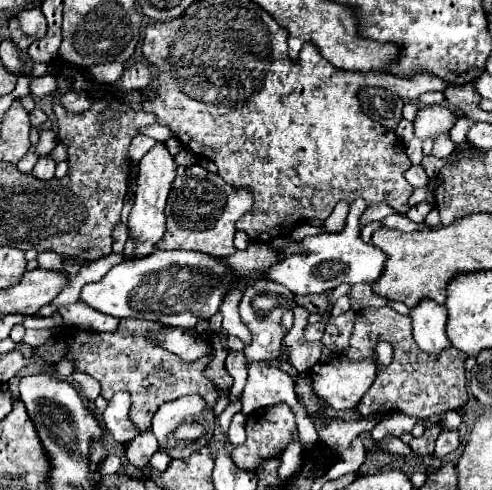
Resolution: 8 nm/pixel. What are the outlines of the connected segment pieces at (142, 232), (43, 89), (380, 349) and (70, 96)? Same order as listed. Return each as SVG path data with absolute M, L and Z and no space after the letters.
M158 141L140 161L140 171L138 171L138 187L136 187L136 201L134 207L130 211L128 217L128 229L134 235L138 247L134 251L134 257L144 257L150 255L154 249L154 243L160 241L160 237L164 235L166 229L166 219L164 219L164 207L166 207L166 199L172 187L172 181L176 177L176 163L174 157L170 155L166 143Z
M45 74L33 79L30 83L30 91L36 97L46 97L56 93L56 79L52 75Z
M379 342L375 347L377 361L383 365L389 365L393 361L394 350L390 343Z
M68 91L60 95L60 103L66 111L70 113L84 113L90 109L92 99L86 93L76 93L76 91Z

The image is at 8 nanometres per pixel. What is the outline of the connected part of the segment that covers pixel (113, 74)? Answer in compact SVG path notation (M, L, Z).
M104 63L104 65L94 65L88 69L90 77L94 81L100 81L100 83L116 83L122 73L124 73L126 65L124 63Z

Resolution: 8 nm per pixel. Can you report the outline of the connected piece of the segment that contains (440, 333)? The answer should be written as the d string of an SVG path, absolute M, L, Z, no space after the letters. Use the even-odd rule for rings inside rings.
M422 301L410 311L414 341L426 353L444 353L452 345L446 337L446 307L434 301Z

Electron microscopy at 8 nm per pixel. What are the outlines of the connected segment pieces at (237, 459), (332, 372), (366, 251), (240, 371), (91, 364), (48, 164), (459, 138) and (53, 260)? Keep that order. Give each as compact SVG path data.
M280 403L280 405L272 405L268 409L260 409L256 413L252 413L246 421L246 443L238 445L232 449L230 457L232 461L244 469L244 471L254 471L258 469L268 457L280 455L290 441L298 441L298 429L296 429L296 417L292 413L292 409L288 409L288 405Z
M334 353L326 363L312 367L314 389L320 399L336 411L352 409L360 403L360 397L372 387L376 379L376 359L348 361L346 355Z
M356 199L348 213L346 227L336 235L316 235L316 237L304 237L302 241L292 241L290 237L276 237L270 245L280 253L280 261L270 265L264 273L256 273L248 279L246 287L252 287L260 277L268 277L270 281L276 281L290 289L294 295L312 295L312 293L324 293L328 289L336 289L340 283L370 283L376 281L382 273L386 255L376 249L370 243L364 243L361 239L361 227L358 227L358 217L364 213L367 203L364 199Z
M229 351L225 360L225 368L233 378L233 385L229 394L229 403L238 399L247 381L246 357L242 351Z
M122 319L114 333L94 333L80 331L76 327L66 327L60 333L60 341L66 343L66 359L74 361L74 371L82 371L92 375L102 385L102 397L112 399L118 391L128 391L132 397L130 421L140 429L140 433L150 429L150 421L158 407L166 401L178 399L182 395L200 395L208 407L214 407L220 399L218 385L204 375L208 369L214 349L206 353L206 357L196 359L192 363L180 361L174 353L168 353L160 343L156 343L148 333L158 333L160 329L168 329L168 325L142 321L142 319Z
M46 155L46 157L40 157L38 163L36 163L34 169L32 169L32 175L34 175L36 179L50 181L50 179L54 179L54 167L56 167L56 163L54 163L48 155Z
M467 117L458 118L456 125L454 125L454 127L450 131L450 138L452 139L452 141L454 141L454 143L456 143L455 144L456 146L461 145L462 143L467 141L466 135L468 129L474 123L475 123L474 120L469 119Z
M38 253L38 265L42 269L54 269L54 271L64 271L62 267L62 257L58 253Z

